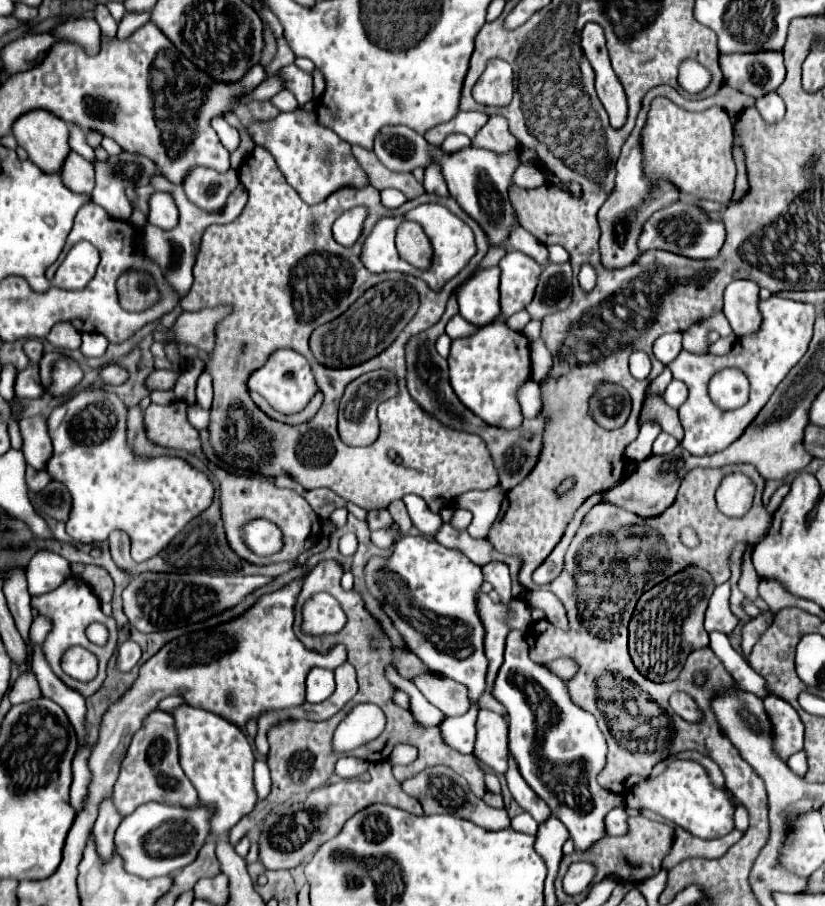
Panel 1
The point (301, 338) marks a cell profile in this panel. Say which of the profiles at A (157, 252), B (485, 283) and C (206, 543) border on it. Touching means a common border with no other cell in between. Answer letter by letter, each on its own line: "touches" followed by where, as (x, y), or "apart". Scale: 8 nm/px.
A: touches (207, 227)
B: touches (464, 281)
C: touches (228, 542)

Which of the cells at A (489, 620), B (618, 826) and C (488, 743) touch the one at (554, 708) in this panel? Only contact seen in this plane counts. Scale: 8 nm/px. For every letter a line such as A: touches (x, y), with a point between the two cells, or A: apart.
A: touches (503, 653)
B: touches (603, 824)
C: touches (507, 733)

